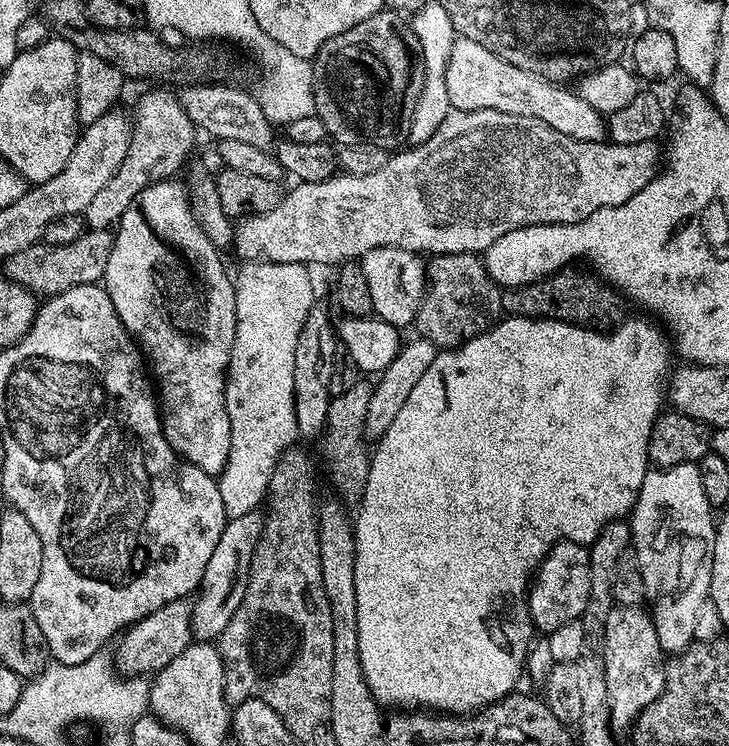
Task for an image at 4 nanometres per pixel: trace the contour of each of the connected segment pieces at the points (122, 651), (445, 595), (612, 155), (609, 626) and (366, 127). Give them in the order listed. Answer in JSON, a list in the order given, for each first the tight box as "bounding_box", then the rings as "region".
[{"bounding_box":[114,599,193,677],"region":[[[187,599],[166,602],[166,606],[154,610],[137,624],[131,625],[119,640],[120,645],[114,651],[114,664],[125,677],[147,677],[161,672],[166,662],[174,662],[174,658],[178,658],[178,654],[182,654],[182,650],[193,643],[192,605]]]},{"bounding_box":[354,315,670,714],"region":[[[505,315],[490,331],[478,334],[478,338],[474,338],[462,346],[447,349],[448,353],[452,355],[452,360],[456,360],[456,364],[440,364],[440,368],[436,368],[435,362],[430,362],[428,372],[422,374],[418,386],[414,386],[414,390],[410,390],[410,398],[406,398],[402,411],[396,415],[394,422],[390,422],[390,430],[386,430],[386,434],[380,437],[374,451],[371,453],[366,490],[364,491],[364,497],[358,501],[360,513],[354,516],[356,541],[354,590],[358,598],[358,650],[362,658],[362,674],[370,686],[377,704],[381,706],[389,704],[392,710],[412,710],[417,708],[420,710],[435,710],[440,714],[471,714],[488,704],[493,704],[495,700],[501,700],[503,696],[513,695],[515,688],[512,687],[519,682],[520,675],[522,678],[526,672],[526,661],[530,645],[534,640],[534,635],[532,636],[532,632],[534,633],[534,616],[524,606],[521,606],[521,608],[500,608],[500,576],[504,580],[516,580],[519,576],[531,577],[540,561],[549,552],[553,551],[559,540],[572,540],[568,542],[575,542],[580,546],[591,545],[592,541],[596,539],[596,535],[610,521],[625,519],[631,513],[640,493],[642,482],[650,470],[650,461],[648,459],[650,434],[666,400],[666,381],[670,376],[670,367],[668,368],[670,340],[665,329],[659,323],[653,322],[651,319],[648,320],[628,320],[625,324],[617,323],[611,330],[597,330],[595,328],[579,328],[576,324],[567,324],[561,320],[535,320],[534,318]]]},{"bounding_box":[234,110,662,266],"region":[[[453,110],[442,118],[442,126],[434,130],[434,136],[429,141],[421,144],[414,144],[405,147],[405,152],[396,150],[389,155],[386,166],[379,170],[373,170],[371,174],[361,176],[350,176],[347,174],[337,174],[322,182],[310,182],[309,184],[300,182],[283,193],[274,206],[274,210],[263,212],[257,216],[245,216],[235,225],[234,228],[234,248],[244,262],[263,262],[266,264],[333,264],[339,266],[345,262],[359,261],[370,250],[379,248],[401,248],[410,250],[417,254],[458,254],[459,252],[475,252],[483,254],[487,252],[489,246],[498,242],[502,234],[510,234],[510,230],[518,230],[526,226],[535,224],[569,224],[578,222],[582,218],[590,218],[594,210],[603,208],[613,208],[622,206],[638,190],[642,190],[648,183],[656,177],[657,172],[662,167],[662,148],[655,140],[638,142],[637,144],[613,144],[604,140],[579,140],[570,138],[566,134],[558,134],[554,126],[546,126],[538,118],[526,118],[518,114],[502,114],[502,110]]]},{"bounding_box":[602,604,666,730],"region":[[[620,604],[613,606],[610,610],[610,618],[606,618],[606,634],[602,645],[602,655],[608,705],[610,705],[610,714],[612,715],[612,726],[616,730],[620,730],[620,728],[631,729],[640,716],[641,710],[650,706],[650,702],[654,702],[664,692],[666,656],[658,642],[658,634],[654,630],[651,615],[643,607],[641,608],[630,604]]]},{"bounding_box":[311,10,424,150],"region":[[[381,10],[366,18],[366,22],[350,26],[350,30],[325,42],[311,57],[311,62],[316,107],[314,115],[322,118],[322,126],[326,126],[329,137],[337,145],[367,142],[392,150],[399,145],[396,144],[399,140],[403,141],[407,137],[408,124],[423,86],[424,66],[416,36],[401,13]]]}]

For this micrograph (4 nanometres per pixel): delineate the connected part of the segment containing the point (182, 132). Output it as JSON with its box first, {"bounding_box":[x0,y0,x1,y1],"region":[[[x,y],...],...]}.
{"bounding_box":[82,86,198,229],"region":[[[152,86],[149,92],[141,91],[134,105],[134,111],[131,113],[132,121],[132,137],[130,138],[130,150],[126,150],[126,158],[122,158],[122,166],[118,166],[118,170],[114,174],[114,178],[110,178],[110,182],[106,182],[106,186],[102,186],[102,190],[98,190],[98,195],[92,199],[90,206],[86,206],[86,210],[82,213],[82,219],[89,229],[107,228],[111,229],[121,218],[126,210],[126,206],[130,206],[130,202],[134,202],[140,193],[146,190],[146,186],[157,184],[159,180],[171,180],[177,174],[176,171],[183,169],[186,164],[188,151],[192,148],[198,136],[198,129],[192,124],[190,118],[180,105],[179,98],[175,91],[169,90],[164,86]]]}

